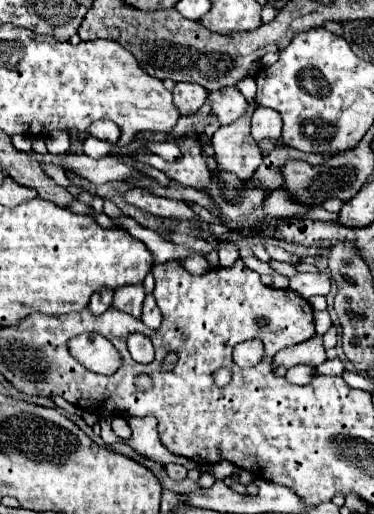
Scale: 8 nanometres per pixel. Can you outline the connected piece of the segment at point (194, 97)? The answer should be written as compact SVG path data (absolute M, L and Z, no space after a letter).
M176 83L172 95L174 105L180 107L180 115L192 115L206 103L208 91L196 83Z

